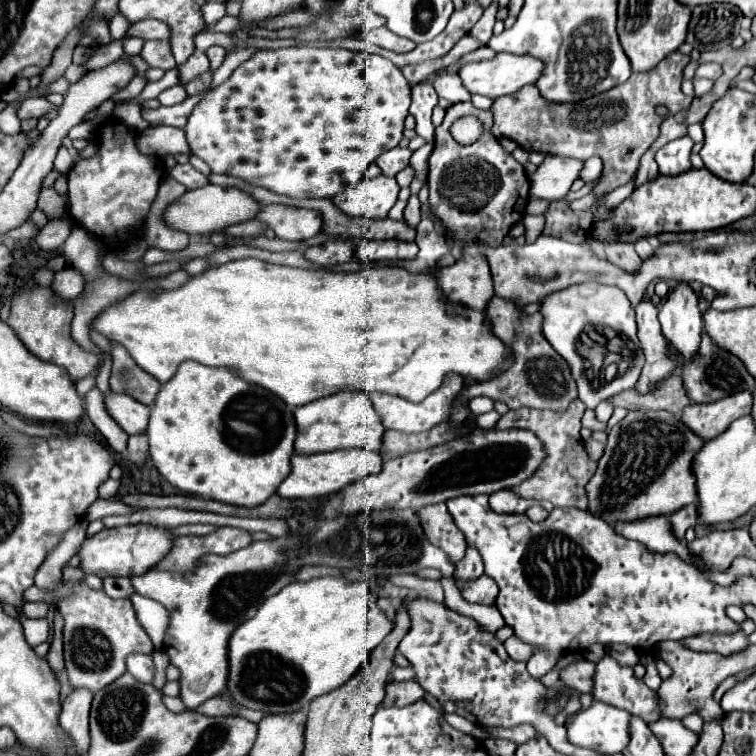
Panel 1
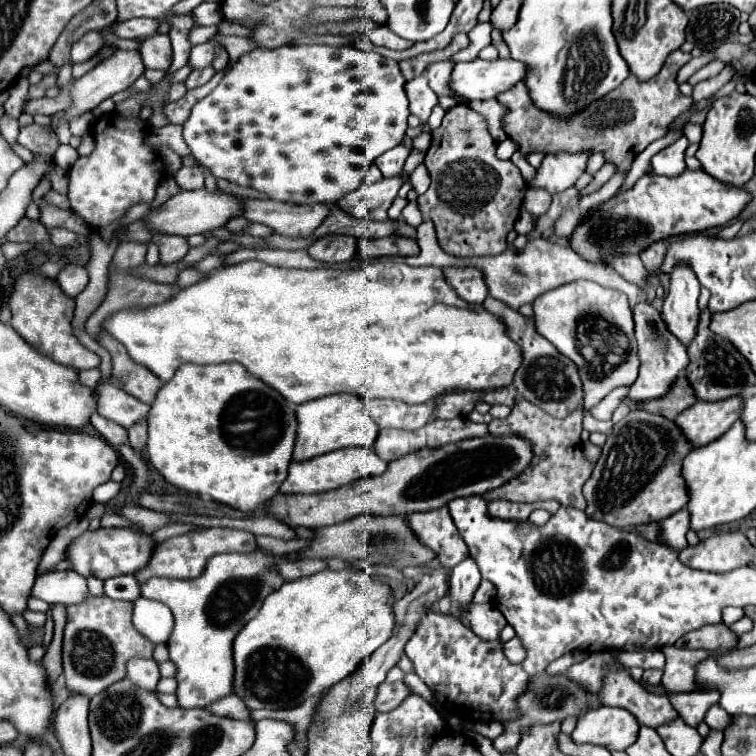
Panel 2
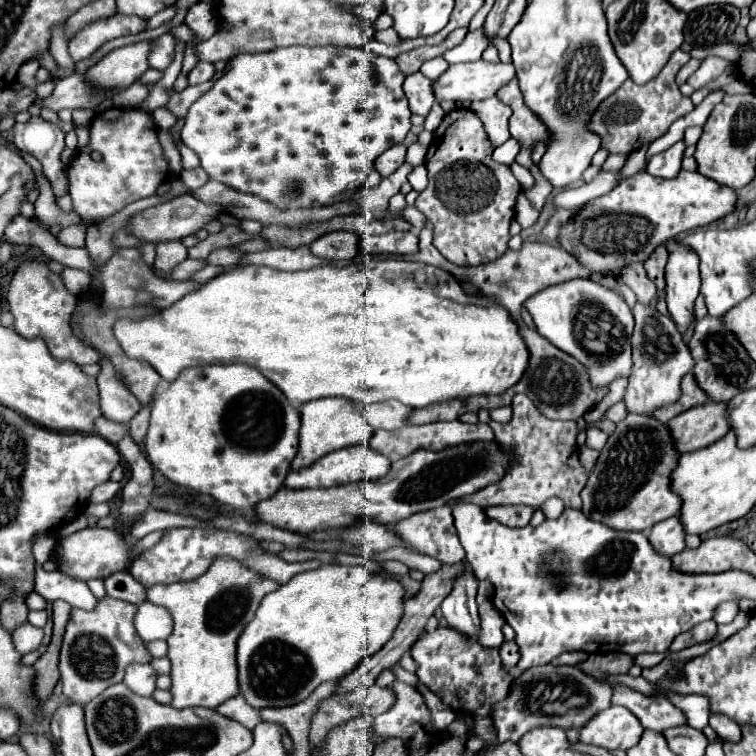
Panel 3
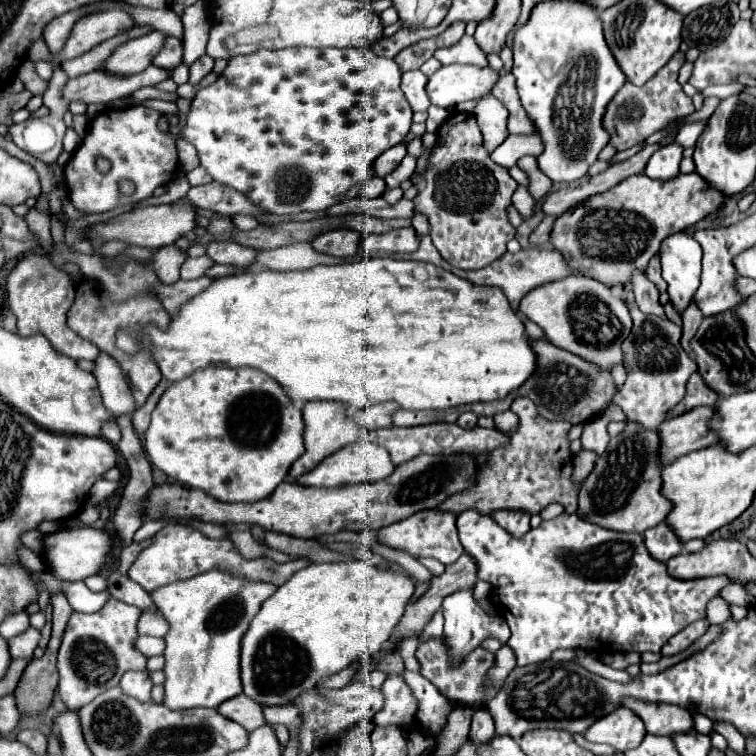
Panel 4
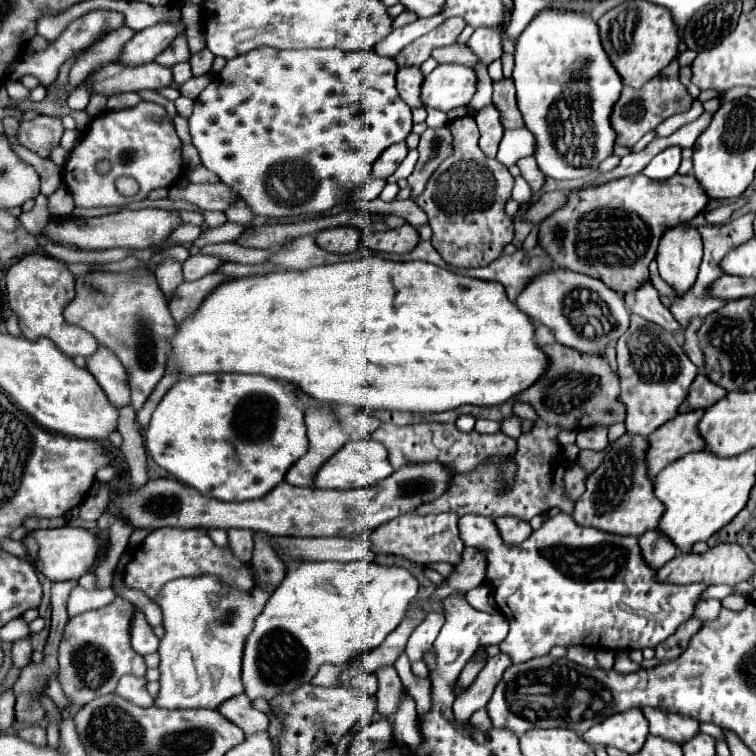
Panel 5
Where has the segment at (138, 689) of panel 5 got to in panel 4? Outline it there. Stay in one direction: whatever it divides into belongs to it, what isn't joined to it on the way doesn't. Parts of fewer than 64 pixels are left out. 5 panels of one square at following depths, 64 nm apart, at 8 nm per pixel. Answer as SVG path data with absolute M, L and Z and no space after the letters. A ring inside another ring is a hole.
M128 670L122 680L120 688L124 694L140 700L140 702L150 702L150 692L152 692L152 680L148 670Z

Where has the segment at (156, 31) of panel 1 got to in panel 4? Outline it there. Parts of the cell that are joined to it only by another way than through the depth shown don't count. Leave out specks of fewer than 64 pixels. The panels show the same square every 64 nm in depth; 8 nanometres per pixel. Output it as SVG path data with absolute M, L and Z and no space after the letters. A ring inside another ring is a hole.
M108 10L92 14L80 22L74 24L72 34L62 50L60 56L54 56L54 60L60 64L70 58L78 58L86 52L90 52L94 46L102 44L108 38L114 38L130 28L134 28L136 22L128 12L122 10Z

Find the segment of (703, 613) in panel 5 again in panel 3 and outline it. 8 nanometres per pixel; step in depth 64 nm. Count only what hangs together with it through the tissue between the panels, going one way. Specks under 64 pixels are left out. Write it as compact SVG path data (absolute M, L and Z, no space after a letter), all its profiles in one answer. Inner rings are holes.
M724 602L724 604L718 606L718 612L714 614L714 620L720 622L720 624L730 624L736 618L738 612L740 612L740 608L738 608L736 602Z

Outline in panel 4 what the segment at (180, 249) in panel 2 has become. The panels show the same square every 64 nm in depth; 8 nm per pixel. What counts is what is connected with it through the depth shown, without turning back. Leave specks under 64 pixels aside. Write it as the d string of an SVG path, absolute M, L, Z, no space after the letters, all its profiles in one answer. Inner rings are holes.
M164 246L154 252L154 272L164 284L172 284L180 278L180 266L186 260L186 254L178 246Z

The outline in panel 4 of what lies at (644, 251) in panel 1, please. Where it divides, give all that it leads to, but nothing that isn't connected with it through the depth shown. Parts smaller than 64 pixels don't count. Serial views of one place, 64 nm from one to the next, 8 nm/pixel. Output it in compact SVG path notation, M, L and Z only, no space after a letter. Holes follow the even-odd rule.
M656 254L656 256L648 262L648 266L646 266L646 276L658 286L660 292L666 292L666 282L664 282L664 278L660 276L660 254Z

